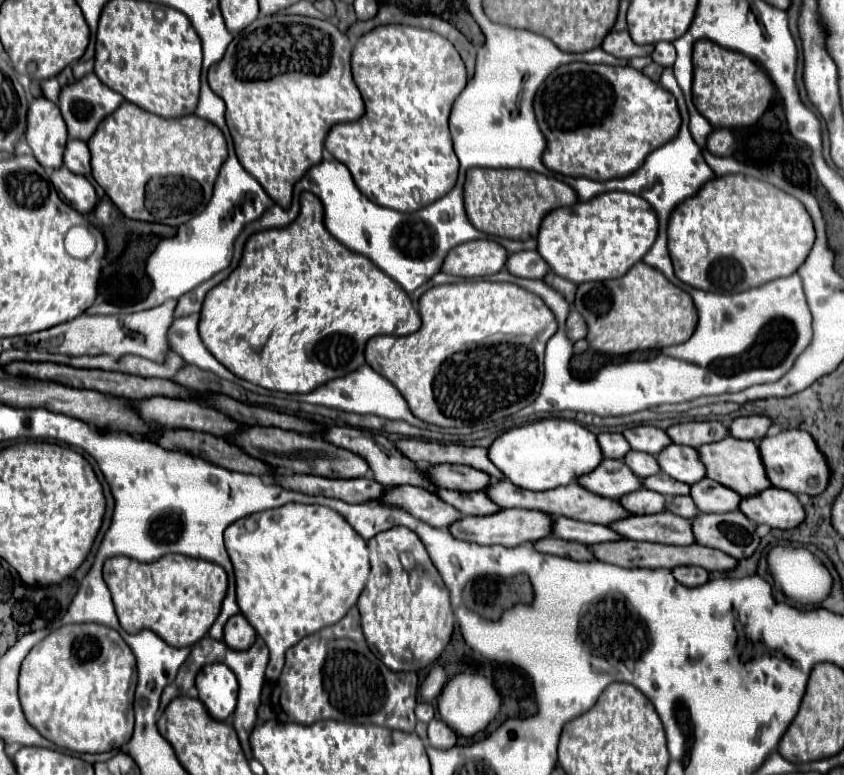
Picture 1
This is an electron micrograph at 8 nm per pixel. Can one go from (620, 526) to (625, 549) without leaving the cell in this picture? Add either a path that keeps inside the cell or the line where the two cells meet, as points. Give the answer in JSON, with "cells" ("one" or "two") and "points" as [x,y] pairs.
{"cells":"two","points":[[623,538],[629,540],[672,544],[679,546],[688,546],[689,544],[695,543]]}

